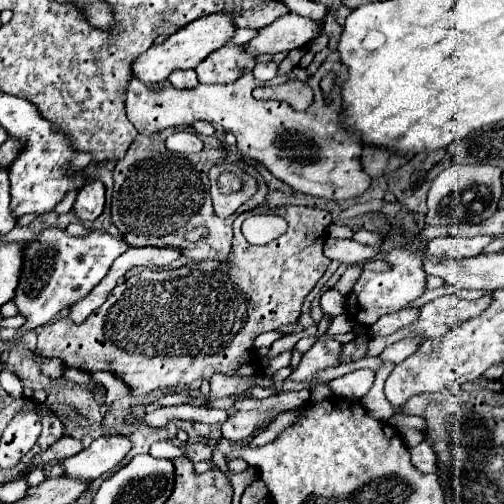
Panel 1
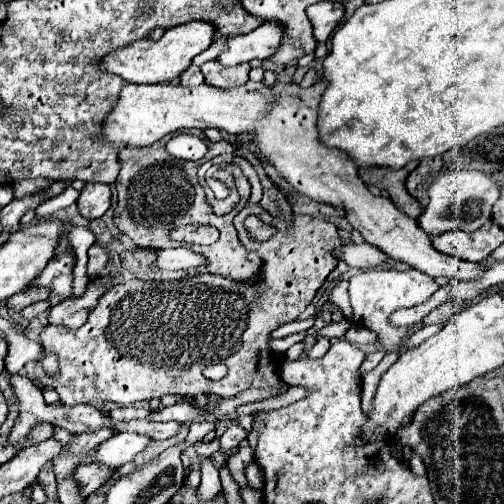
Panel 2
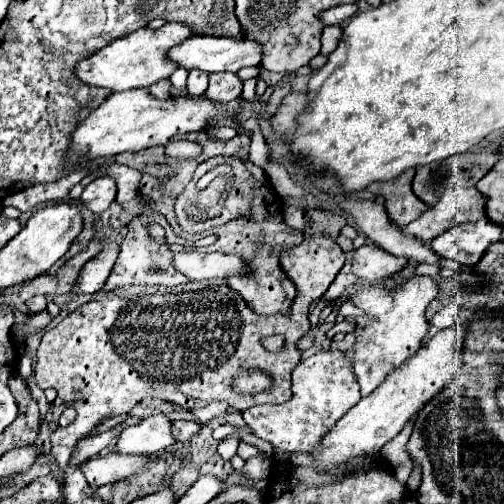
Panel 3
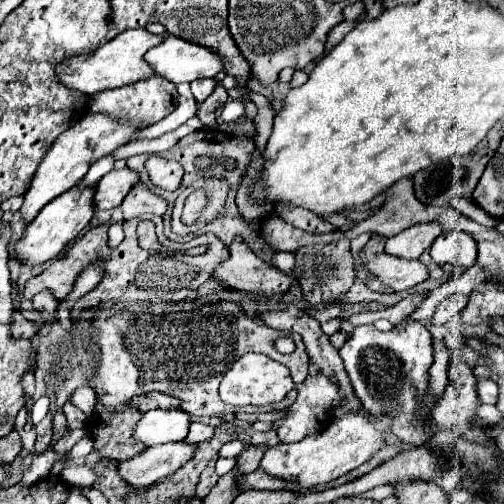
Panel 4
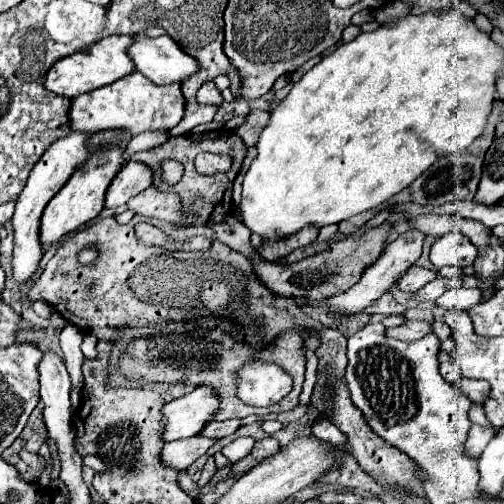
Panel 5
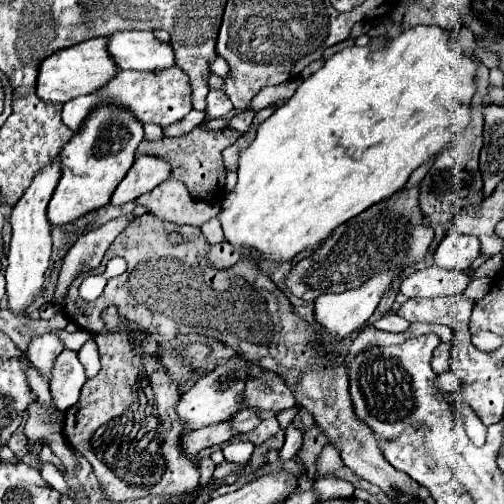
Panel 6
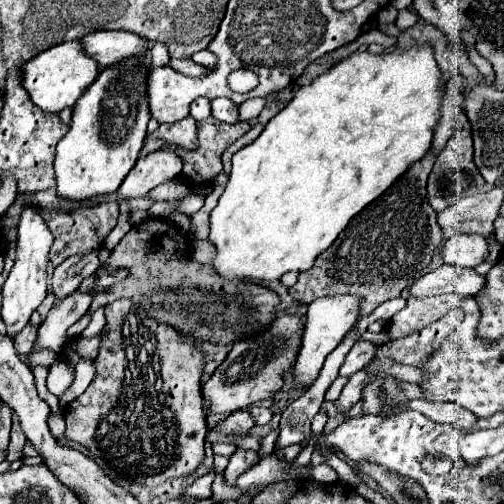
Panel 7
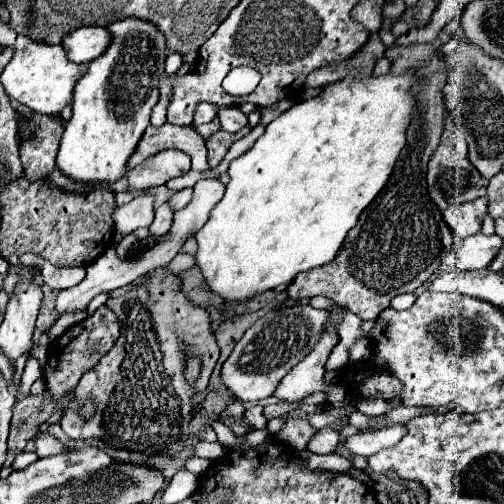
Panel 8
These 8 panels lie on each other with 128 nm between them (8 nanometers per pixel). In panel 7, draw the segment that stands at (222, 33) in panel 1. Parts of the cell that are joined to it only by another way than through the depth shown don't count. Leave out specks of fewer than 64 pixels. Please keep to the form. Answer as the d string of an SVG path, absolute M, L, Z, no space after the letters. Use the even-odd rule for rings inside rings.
M80 40L52 46L34 56L32 60L28 60L28 64L22 64L20 70L22 70L22 86L28 90L30 100L44 112L60 112L62 108L74 106L78 98L86 92L86 88L100 74L98 62L86 56Z

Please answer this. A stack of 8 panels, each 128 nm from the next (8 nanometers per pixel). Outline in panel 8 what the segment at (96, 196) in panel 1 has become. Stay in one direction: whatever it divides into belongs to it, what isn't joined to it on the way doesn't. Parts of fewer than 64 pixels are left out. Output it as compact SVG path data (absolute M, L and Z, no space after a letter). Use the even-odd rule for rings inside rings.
M164 150L128 170L130 190L150 190L190 170L190 158L180 150Z

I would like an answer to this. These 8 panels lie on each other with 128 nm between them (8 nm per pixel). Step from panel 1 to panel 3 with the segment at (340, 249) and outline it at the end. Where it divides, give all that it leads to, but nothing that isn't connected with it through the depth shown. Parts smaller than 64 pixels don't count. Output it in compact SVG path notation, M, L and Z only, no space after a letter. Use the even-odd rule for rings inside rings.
M364 244L354 250L352 254L352 270L358 278L370 282L382 282L390 274L402 270L406 266L404 258L392 256L378 248L376 244Z

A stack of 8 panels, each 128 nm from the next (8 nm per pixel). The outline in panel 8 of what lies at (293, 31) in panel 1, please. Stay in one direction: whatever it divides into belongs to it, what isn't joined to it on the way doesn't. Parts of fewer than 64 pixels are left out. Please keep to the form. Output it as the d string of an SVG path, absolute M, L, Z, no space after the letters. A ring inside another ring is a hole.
M82 26L78 30L72 30L64 40L62 46L72 62L92 62L98 56L102 56L108 46L112 44L112 34L108 28L100 26Z

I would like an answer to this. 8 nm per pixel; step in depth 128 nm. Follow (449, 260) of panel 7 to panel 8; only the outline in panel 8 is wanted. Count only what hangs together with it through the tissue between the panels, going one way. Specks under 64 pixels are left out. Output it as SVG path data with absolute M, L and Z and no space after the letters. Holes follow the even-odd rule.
M482 232L468 236L456 248L456 268L458 270L488 268L488 264L494 260L500 248L502 248L500 236L484 236Z

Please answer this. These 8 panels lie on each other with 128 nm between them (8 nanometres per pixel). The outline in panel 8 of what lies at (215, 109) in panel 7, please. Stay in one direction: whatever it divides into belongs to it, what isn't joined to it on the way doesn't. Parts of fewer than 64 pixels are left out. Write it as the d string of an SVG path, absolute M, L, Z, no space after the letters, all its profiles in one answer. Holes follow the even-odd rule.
M220 106L218 118L226 132L236 132L248 124L246 114L242 114L240 108L236 108L236 106Z

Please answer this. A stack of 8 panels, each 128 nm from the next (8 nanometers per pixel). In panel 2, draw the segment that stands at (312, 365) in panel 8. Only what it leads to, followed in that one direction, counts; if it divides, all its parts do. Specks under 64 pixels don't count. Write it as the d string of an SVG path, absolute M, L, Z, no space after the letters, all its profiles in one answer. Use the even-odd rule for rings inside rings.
M450 170L436 178L430 186L430 204L418 218L418 224L428 234L442 234L448 230L474 232L492 220L492 208L500 198L500 188L488 172L482 170Z

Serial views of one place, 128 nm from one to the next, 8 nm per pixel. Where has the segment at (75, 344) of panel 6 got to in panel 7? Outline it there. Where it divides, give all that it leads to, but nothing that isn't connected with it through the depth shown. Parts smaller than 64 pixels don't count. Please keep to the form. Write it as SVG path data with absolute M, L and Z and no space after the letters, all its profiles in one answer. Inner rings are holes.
M100 308L100 312L96 312L94 316L92 316L92 320L90 320L90 324L88 324L88 328L80 334L80 338L92 338L92 336L98 336L100 332L102 332L102 328L104 328L104 314L102 314L102 308Z

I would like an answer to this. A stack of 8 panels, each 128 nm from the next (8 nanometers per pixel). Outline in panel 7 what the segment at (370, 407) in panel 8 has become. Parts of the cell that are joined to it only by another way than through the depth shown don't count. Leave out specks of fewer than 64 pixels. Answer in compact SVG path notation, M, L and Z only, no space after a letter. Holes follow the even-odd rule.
M410 400L408 404L410 410L422 412L424 416L428 416L434 422L440 424L452 424L452 426L460 426L464 432L468 432L470 428L476 426L476 416L462 408L460 404L454 402L430 402L430 400Z

